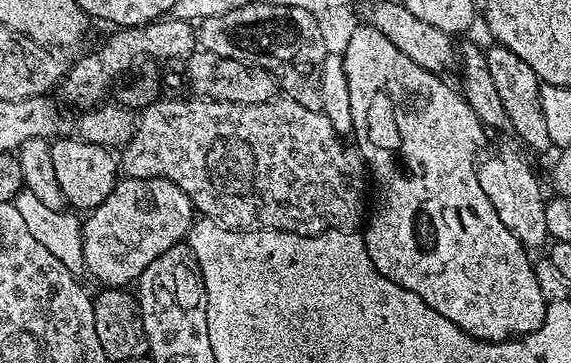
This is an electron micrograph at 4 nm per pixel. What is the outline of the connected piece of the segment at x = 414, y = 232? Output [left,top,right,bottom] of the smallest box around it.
[341,26,548,342]

